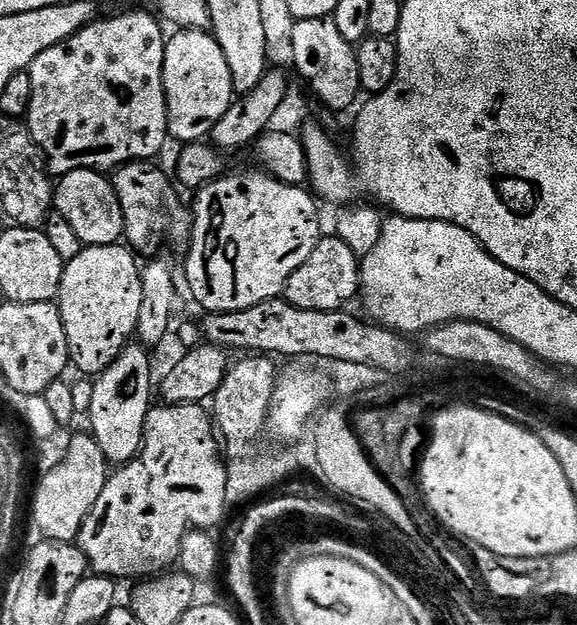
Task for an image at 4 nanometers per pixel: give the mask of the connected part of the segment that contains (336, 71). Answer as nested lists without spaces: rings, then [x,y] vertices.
[[[332,17],[314,20],[296,20],[293,24],[294,70],[304,77],[304,82],[316,93],[316,98],[332,110],[348,110],[357,105],[356,97],[362,91],[358,80],[358,60],[353,43],[347,42],[338,32]]]

